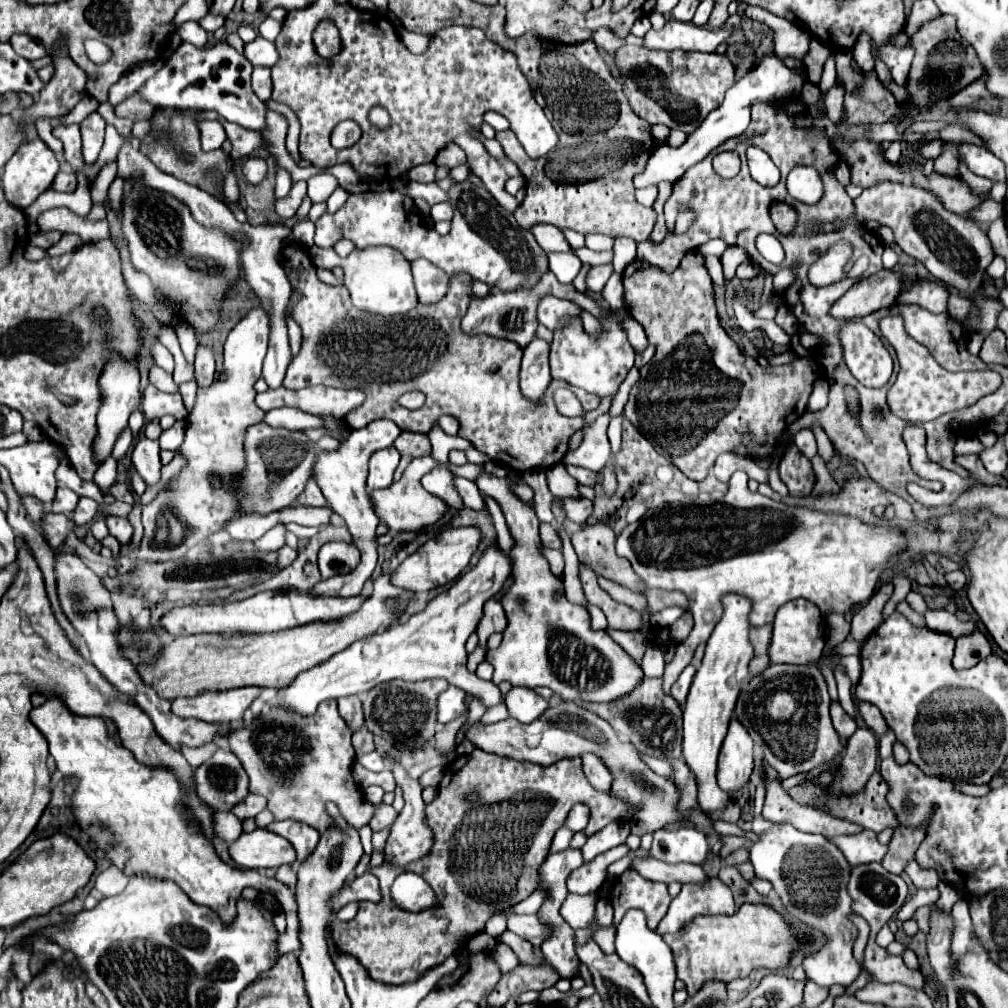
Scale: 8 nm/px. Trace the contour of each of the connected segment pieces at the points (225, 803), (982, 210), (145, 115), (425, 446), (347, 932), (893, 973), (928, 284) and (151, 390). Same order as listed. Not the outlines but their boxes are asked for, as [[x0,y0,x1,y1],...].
[[195,748,249,812],[969,198,1003,224],[114,93,154,121],[393,430,431,482],[329,748,639,986],[863,936,923,988],[897,280,949,312],[141,384,169,420]]

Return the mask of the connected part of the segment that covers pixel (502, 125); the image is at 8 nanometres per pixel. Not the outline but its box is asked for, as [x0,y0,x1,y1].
[485,112,511,132]

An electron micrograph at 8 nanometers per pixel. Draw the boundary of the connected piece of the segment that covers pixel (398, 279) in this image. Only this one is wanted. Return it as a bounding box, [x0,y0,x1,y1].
[341,246,417,316]

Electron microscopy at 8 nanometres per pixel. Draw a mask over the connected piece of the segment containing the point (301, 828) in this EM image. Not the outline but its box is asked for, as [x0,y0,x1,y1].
[269,820,319,864]

